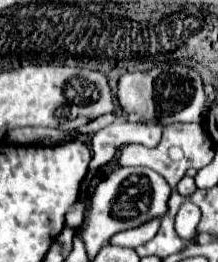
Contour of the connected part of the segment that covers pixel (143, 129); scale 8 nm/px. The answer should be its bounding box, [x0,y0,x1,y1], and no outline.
[88,122,162,174]

